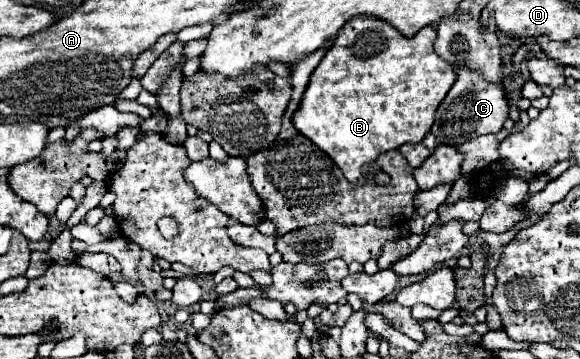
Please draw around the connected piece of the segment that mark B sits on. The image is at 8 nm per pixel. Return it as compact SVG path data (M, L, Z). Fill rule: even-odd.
M352 18L342 26L334 44L312 72L302 102L292 114L292 124L300 134L324 150L350 182L368 182L364 168L374 166L382 152L400 148L406 142L420 142L430 132L438 104L456 82L452 64L444 62L434 52L434 38L436 30L432 26L424 26L412 38L406 38L388 22L376 18Z

